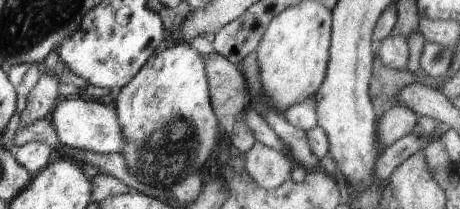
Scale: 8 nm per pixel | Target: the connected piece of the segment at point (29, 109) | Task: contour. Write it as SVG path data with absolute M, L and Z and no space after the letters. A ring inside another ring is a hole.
M42 73L41 78L36 83L36 86L28 93L27 107L20 113L19 127L24 128L33 125L40 119L51 116L52 111L57 107L57 99L61 99L60 81L57 75L47 76Z

